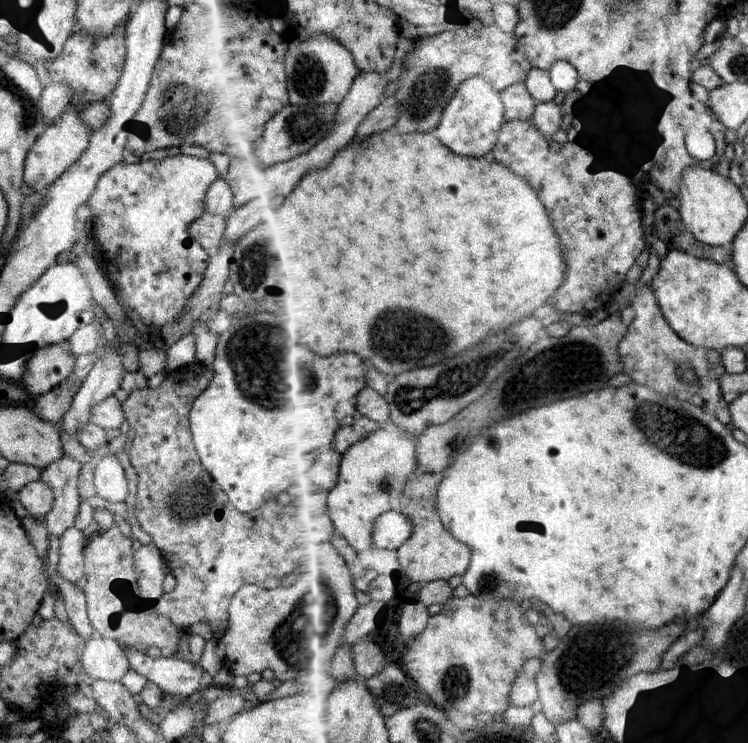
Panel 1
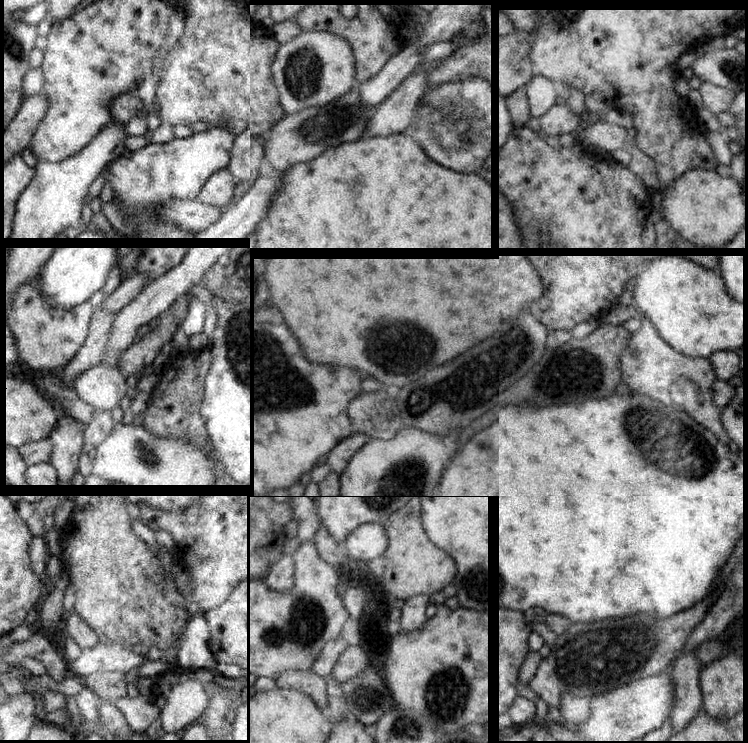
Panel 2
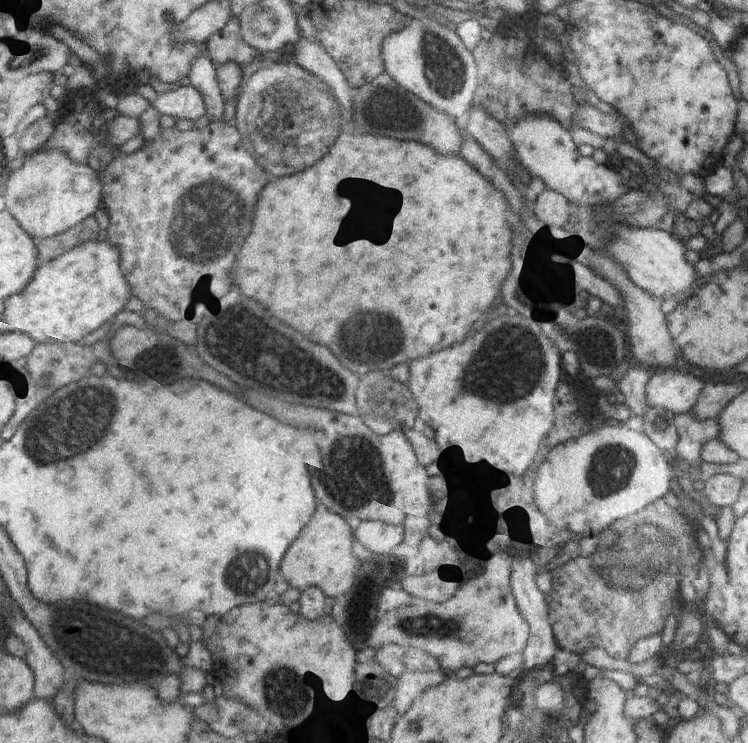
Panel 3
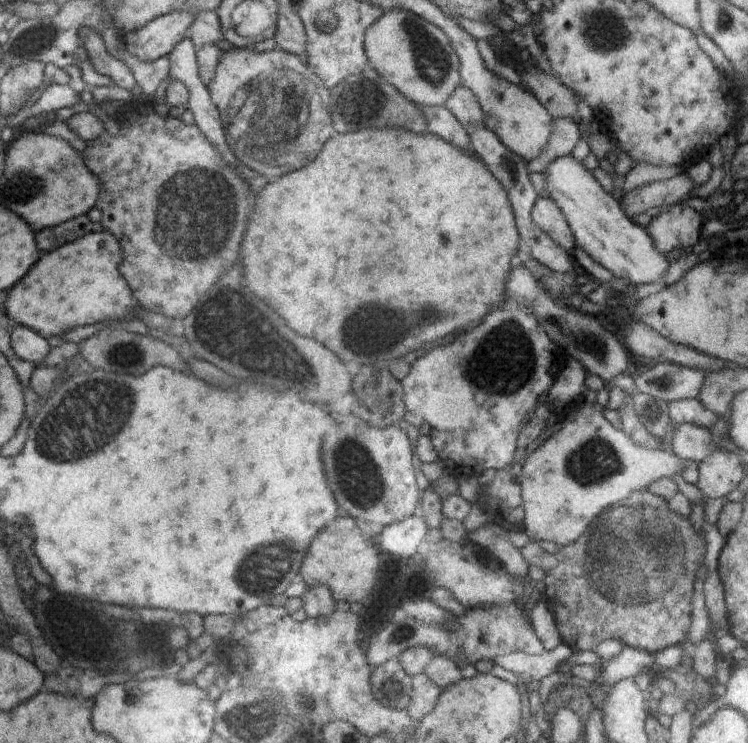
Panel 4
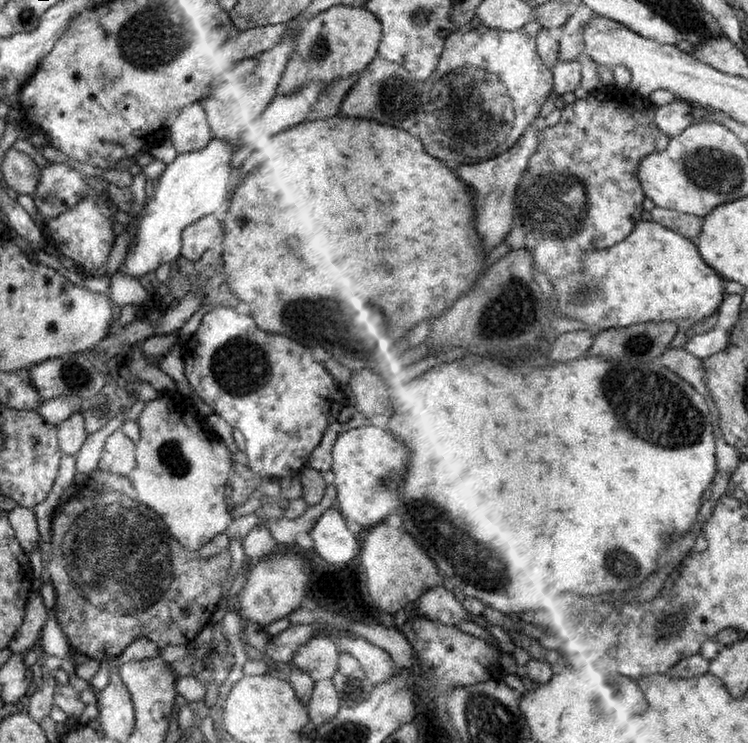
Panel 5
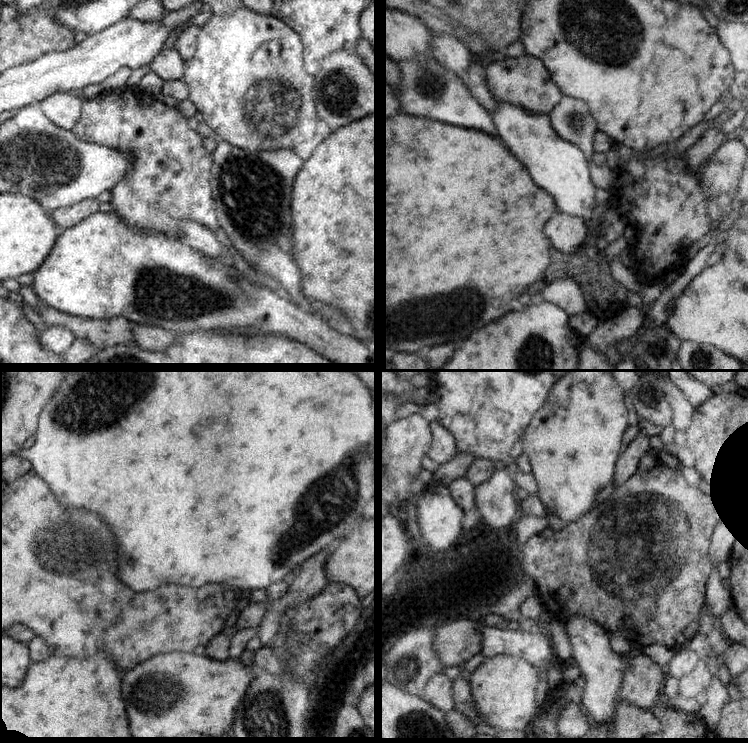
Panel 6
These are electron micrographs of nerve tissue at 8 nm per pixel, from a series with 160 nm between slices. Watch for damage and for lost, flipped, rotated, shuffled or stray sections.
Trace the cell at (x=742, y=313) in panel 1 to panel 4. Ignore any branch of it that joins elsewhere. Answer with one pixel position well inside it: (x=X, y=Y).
(x=78, y=285)

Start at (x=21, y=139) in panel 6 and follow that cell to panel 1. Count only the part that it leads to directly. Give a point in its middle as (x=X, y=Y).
(x=713, y=210)

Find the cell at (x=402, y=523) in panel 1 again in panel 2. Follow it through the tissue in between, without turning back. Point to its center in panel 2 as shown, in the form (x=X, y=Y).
(x=369, y=540)

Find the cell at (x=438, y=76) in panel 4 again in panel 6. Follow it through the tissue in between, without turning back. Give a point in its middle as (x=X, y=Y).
(x=401, y=36)

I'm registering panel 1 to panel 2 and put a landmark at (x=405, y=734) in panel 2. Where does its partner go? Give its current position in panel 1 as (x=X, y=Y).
(x=415, y=728)

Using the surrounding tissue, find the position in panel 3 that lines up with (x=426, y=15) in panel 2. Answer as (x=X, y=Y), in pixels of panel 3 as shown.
(x=322, y=13)

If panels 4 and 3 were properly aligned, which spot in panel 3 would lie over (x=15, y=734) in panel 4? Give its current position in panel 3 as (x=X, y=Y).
(x=6, y=731)

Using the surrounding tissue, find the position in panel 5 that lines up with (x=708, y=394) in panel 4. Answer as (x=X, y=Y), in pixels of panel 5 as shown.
(x=42, y=399)

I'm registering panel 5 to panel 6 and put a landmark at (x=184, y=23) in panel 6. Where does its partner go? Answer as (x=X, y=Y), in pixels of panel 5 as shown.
(x=560, y=27)

